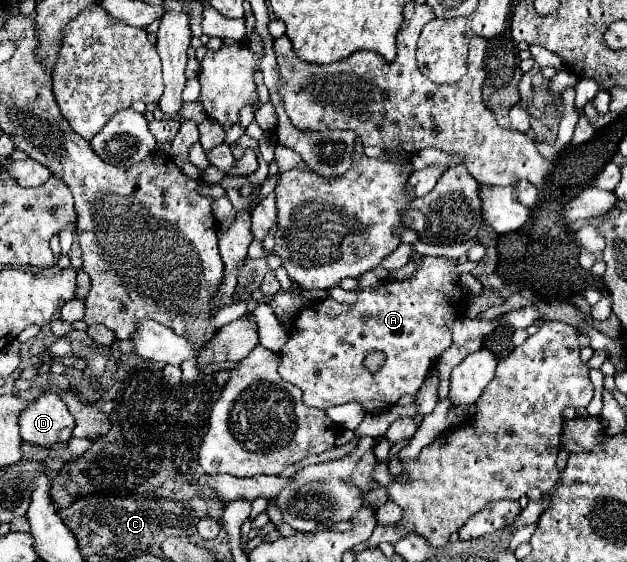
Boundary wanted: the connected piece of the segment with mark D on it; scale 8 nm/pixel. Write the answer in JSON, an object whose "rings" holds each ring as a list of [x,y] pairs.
{"rings":[[[49,388],[37,398],[19,418],[21,438],[29,444],[37,444],[49,450],[57,442],[67,442],[75,428],[75,418],[67,410],[61,396]]]}

